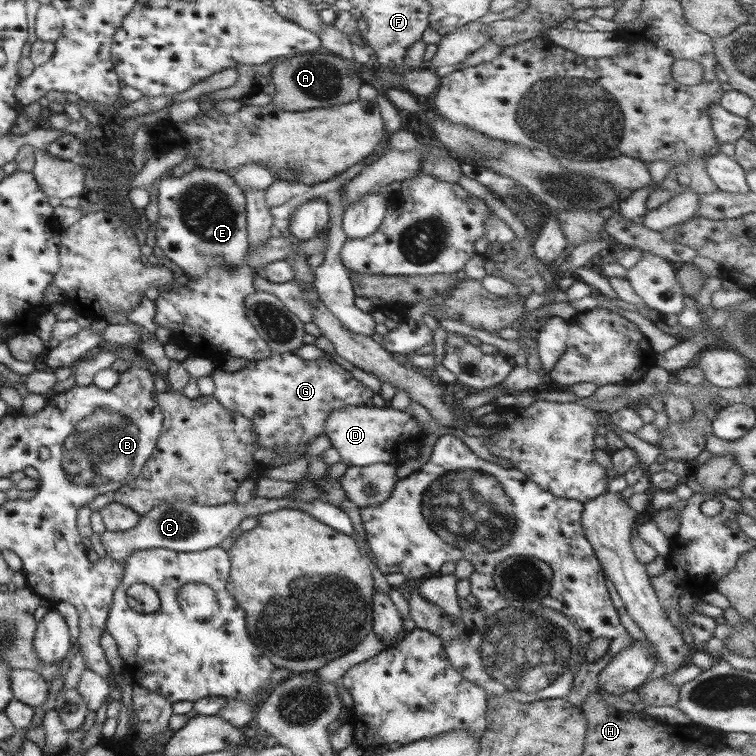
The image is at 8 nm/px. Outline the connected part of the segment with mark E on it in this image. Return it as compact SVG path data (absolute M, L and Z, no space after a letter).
M194 168L190 172L187 172L187 174L179 176L179 178L166 176L166 172L162 176L163 178L160 179L156 192L158 219L154 234L155 244L159 246L163 251L163 254L171 260L173 264L179 266L182 272L187 274L191 279L187 282L187 284L189 284L188 287L179 287L175 291L169 291L157 295L156 300L154 301L156 312L153 315L153 324L155 324L156 328L165 328L165 330L173 332L173 335L171 335L172 343L177 347L184 349L188 356L203 357L214 363L220 363L222 359L228 356L233 356L233 358L245 358L245 360L249 361L267 358L272 353L272 350L269 348L269 345L257 335L257 331L253 329L253 325L249 322L249 319L245 317L246 311L244 308L244 298L247 294L251 294L251 292L254 291L253 274L255 272L249 269L249 265L247 265L247 261L245 261L249 242L247 242L246 200L244 199L244 194L241 191L241 188L235 184L235 180L230 178L230 173L223 173L215 170L209 171Z

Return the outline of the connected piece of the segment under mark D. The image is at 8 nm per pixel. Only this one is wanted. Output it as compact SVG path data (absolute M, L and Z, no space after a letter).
M343 406L331 410L323 422L323 434L331 441L340 456L340 461L348 466L369 466L377 462L398 467L419 456L425 431L408 413L408 410L392 409L389 406L367 407Z

